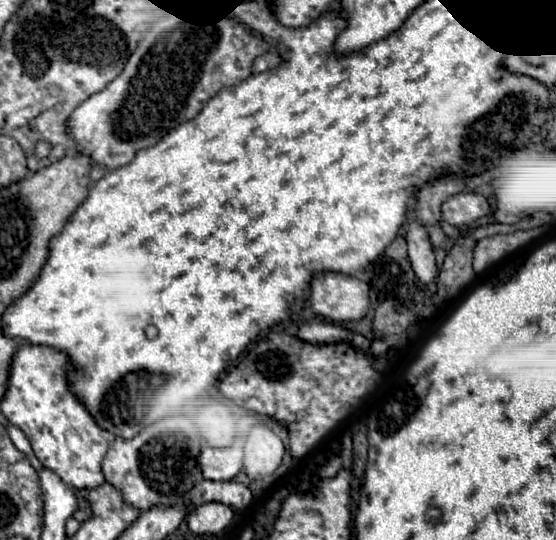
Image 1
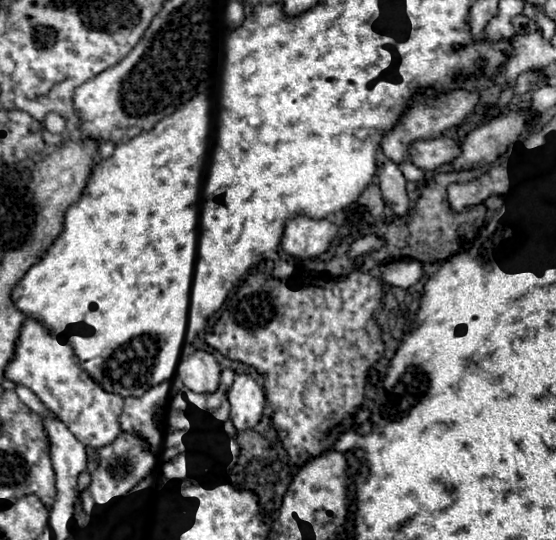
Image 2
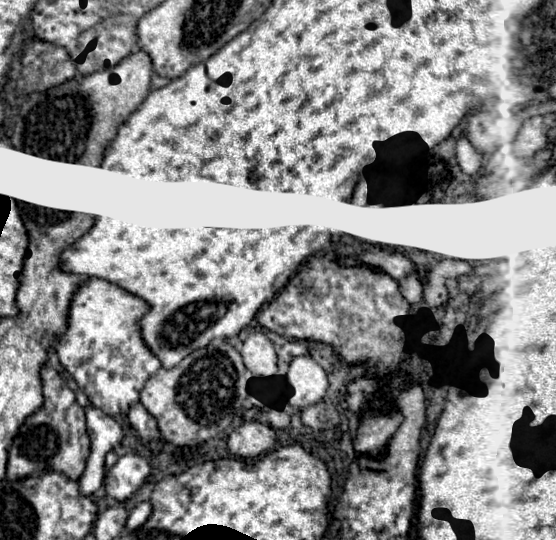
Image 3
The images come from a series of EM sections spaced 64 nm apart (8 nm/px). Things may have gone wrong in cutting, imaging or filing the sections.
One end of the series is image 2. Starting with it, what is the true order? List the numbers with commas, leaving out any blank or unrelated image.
2, 1, 3

